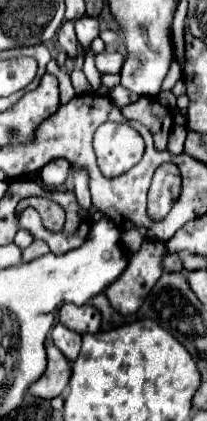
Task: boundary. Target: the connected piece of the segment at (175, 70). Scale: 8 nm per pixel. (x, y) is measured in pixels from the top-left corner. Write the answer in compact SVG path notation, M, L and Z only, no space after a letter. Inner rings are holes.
M173 56L173 66L169 68L169 74L165 76L165 82L163 82L163 90L169 90L177 80L181 78L181 64L177 60L177 56Z

